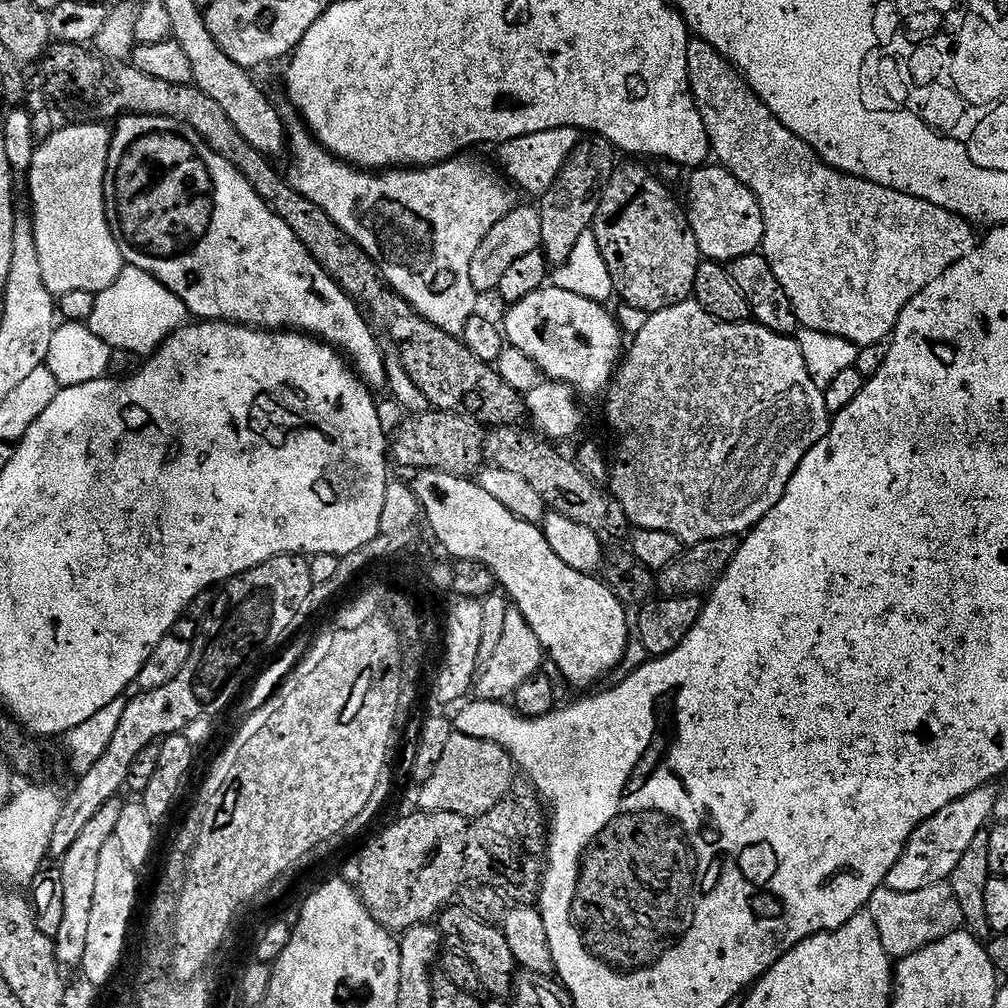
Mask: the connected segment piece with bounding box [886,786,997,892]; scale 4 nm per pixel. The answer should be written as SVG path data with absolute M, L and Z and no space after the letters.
M988 786L974 790L954 802L950 802L950 806L938 810L938 814L934 814L926 822L922 822L922 826L918 826L918 830L914 830L914 834L908 839L908 845L904 847L904 853L900 855L898 862L890 870L886 887L892 892L924 892L929 890L928 888L934 887L935 884L942 883L943 880L945 883L952 877L954 866L958 866L958 861L961 860L965 850L970 847L970 842L974 842L974 838L978 838L978 834L985 831L993 819L997 793L991 792L992 790Z

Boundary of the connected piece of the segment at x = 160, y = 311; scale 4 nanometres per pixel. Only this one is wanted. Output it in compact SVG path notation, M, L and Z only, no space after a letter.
M125 266L111 286L97 295L95 319L100 320L100 336L108 340L109 349L130 350L147 358L169 336L189 323L190 313L170 289L158 282L158 278L146 274L146 270Z

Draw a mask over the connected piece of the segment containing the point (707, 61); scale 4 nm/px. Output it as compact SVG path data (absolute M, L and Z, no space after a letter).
M699 38L689 39L686 62L688 63L688 77L692 87L692 96L695 98L698 110L702 114L702 122L706 122L706 130L712 143L712 152L714 156L717 156L715 159L730 174L734 174L738 181L744 183L755 194L760 203L762 218L765 219L762 255L770 262L770 270L774 270L774 278L778 278L778 282L782 282L782 290L786 290L786 298L790 298L790 302L794 306L794 314L800 319L801 325L810 330L841 336L850 342L854 342L857 346L880 343L883 345L896 331L896 323L906 305L918 293L926 290L926 286L930 286L930 282L934 282L934 278L938 278L950 266L954 266L959 260L972 253L973 248L978 243L978 236L972 233L975 232L973 225L942 206L934 206L917 196L902 194L898 190L890 190L886 186L863 180L857 176L847 176L845 172L839 172L837 168L831 168L826 161L816 155L816 152L806 141L795 136L786 126L782 126L782 122L778 122L778 118L774 118L774 114L756 97L755 90L737 72L736 67L705 40Z

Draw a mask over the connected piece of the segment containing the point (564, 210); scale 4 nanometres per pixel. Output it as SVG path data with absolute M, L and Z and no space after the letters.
M595 134L585 135L580 145L570 154L566 166L562 166L550 190L539 197L538 207L542 218L540 247L549 265L564 264L573 253L578 238L590 231L598 214L598 206L602 202L602 194L618 167L616 156L618 157L618 150L609 140Z

